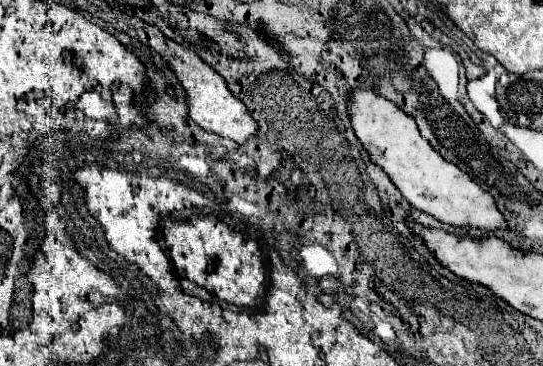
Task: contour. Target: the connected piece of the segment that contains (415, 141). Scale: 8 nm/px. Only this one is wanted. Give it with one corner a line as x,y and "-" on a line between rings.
351,89
347,101
347,115
351,127
369,153
371,163
381,167
401,195
415,207
449,225
473,223
481,231
503,227
503,215
497,211
495,201
483,191
469,175
445,161
419,133
415,119
403,113
395,103
373,93
371,89

